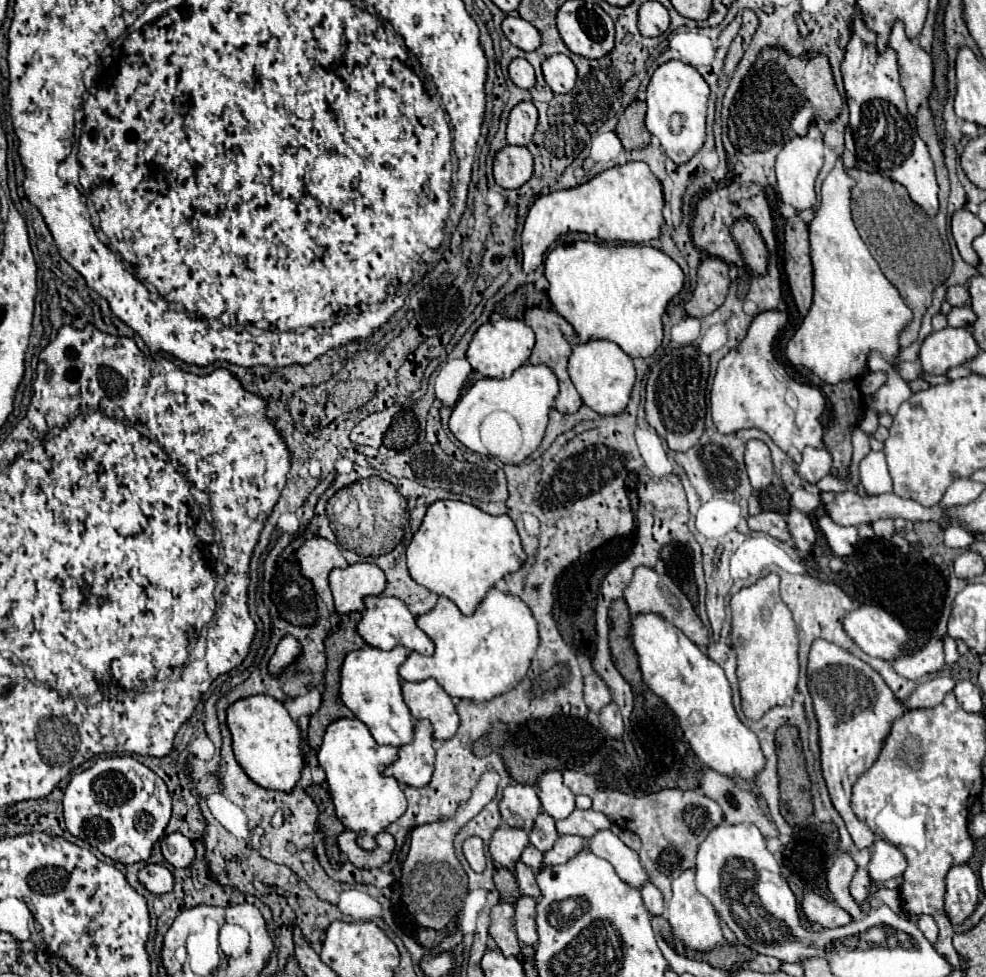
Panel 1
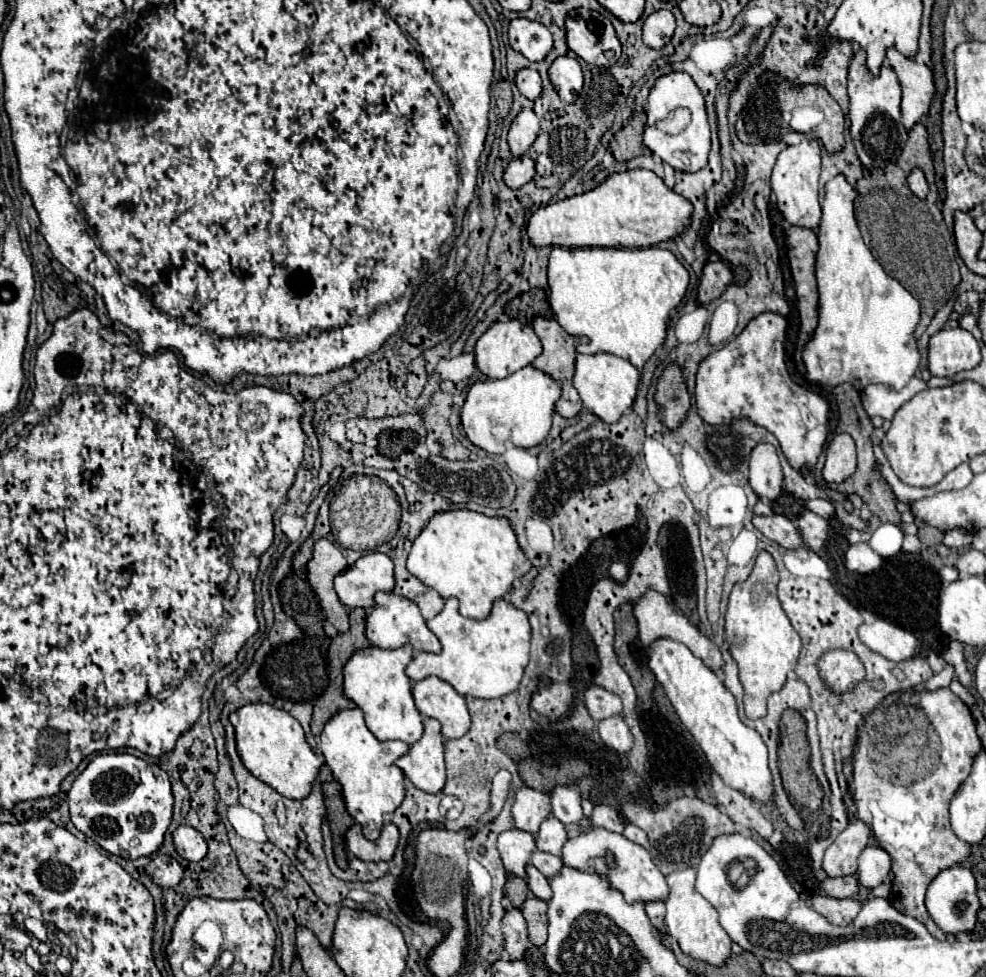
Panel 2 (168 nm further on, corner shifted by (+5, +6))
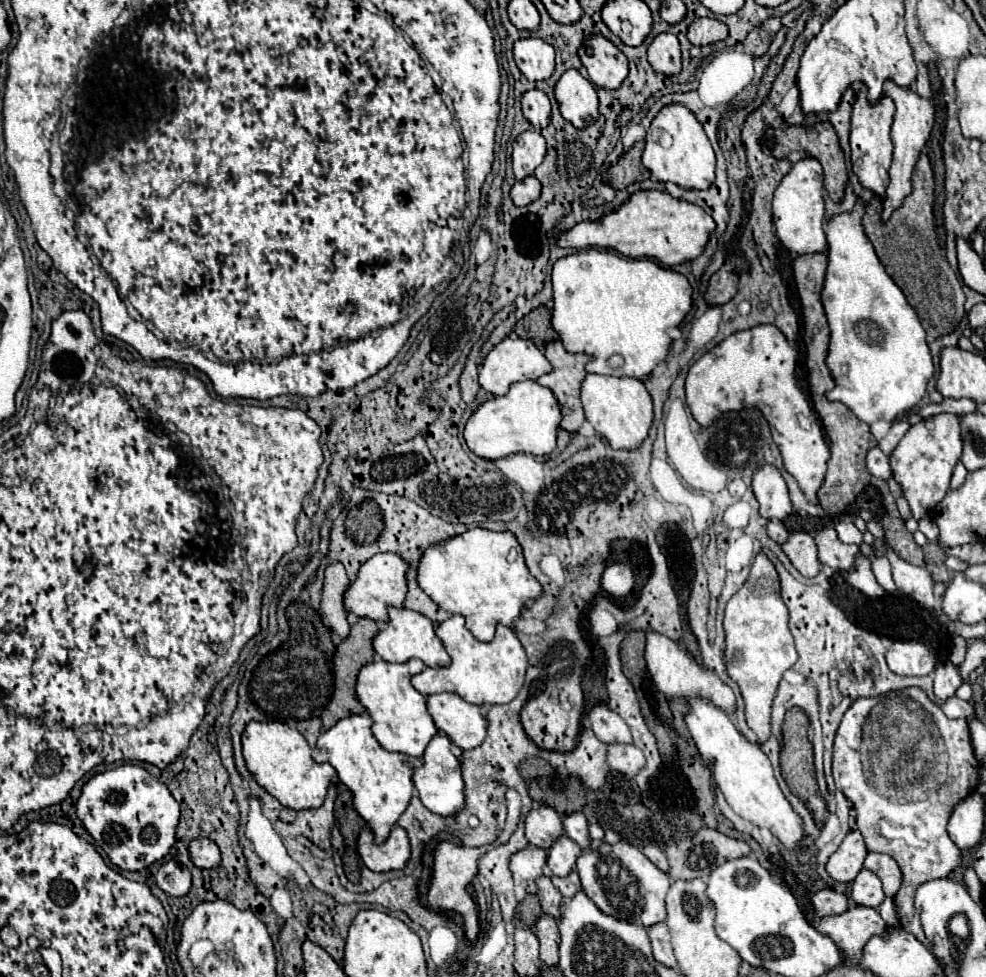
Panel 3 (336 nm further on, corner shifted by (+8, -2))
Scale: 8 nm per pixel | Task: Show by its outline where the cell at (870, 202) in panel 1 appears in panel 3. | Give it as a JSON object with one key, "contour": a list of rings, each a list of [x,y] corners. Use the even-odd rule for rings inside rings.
{"contour":[[[926,152],[920,154],[914,174],[912,174],[912,192],[902,200],[888,222],[882,222],[882,200],[874,196],[862,216],[862,226],[872,242],[878,260],[886,268],[888,276],[904,292],[906,300],[914,306],[924,330],[926,340],[936,340],[942,334],[952,332],[964,316],[964,292],[962,286],[950,268],[934,230],[932,216],[934,202],[934,176]]]}

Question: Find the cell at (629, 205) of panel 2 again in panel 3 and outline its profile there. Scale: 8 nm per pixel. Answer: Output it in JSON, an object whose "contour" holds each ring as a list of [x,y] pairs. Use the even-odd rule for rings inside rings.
{"contour":[[[638,190],[614,212],[600,220],[584,220],[568,230],[554,234],[556,246],[560,248],[614,248],[626,258],[656,258],[666,266],[682,264],[694,260],[706,246],[710,232],[714,230],[714,220],[702,212],[696,204],[686,200],[676,200],[668,192],[660,190]]]}

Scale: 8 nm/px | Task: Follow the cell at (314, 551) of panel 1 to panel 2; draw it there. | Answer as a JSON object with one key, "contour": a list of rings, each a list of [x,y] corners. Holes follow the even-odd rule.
{"contour":[[[323,538],[315,544],[315,554],[313,554],[313,560],[309,562],[309,568],[307,568],[309,584],[315,590],[319,602],[321,602],[321,608],[323,608],[327,620],[339,632],[349,630],[349,614],[347,614],[345,606],[339,602],[339,596],[333,588],[333,578],[339,572],[343,572],[347,566],[349,564],[343,558],[341,550],[333,542]]]}

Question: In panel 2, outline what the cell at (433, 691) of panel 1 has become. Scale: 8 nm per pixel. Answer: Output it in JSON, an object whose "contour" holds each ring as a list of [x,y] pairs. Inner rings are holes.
{"contour":[[[435,676],[413,684],[413,698],[423,716],[441,722],[445,738],[461,738],[471,728],[471,716],[465,698],[445,680]]]}

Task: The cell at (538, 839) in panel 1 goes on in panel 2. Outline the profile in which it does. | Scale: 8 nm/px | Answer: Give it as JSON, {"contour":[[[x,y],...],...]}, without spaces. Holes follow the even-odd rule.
{"contour":[[[549,816],[543,824],[541,824],[541,830],[537,834],[537,848],[543,850],[543,852],[549,852],[549,854],[555,854],[555,856],[561,856],[561,848],[565,844],[565,840],[569,840],[567,832],[565,832],[565,826]]]}

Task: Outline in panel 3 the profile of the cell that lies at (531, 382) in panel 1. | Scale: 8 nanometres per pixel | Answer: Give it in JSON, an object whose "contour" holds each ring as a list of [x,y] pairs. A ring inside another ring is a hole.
{"contour":[[[526,380],[510,386],[508,394],[486,400],[466,422],[464,440],[468,448],[486,460],[498,460],[508,454],[526,452],[532,456],[548,456],[556,446],[560,424],[560,404],[556,396],[538,382]]]}

